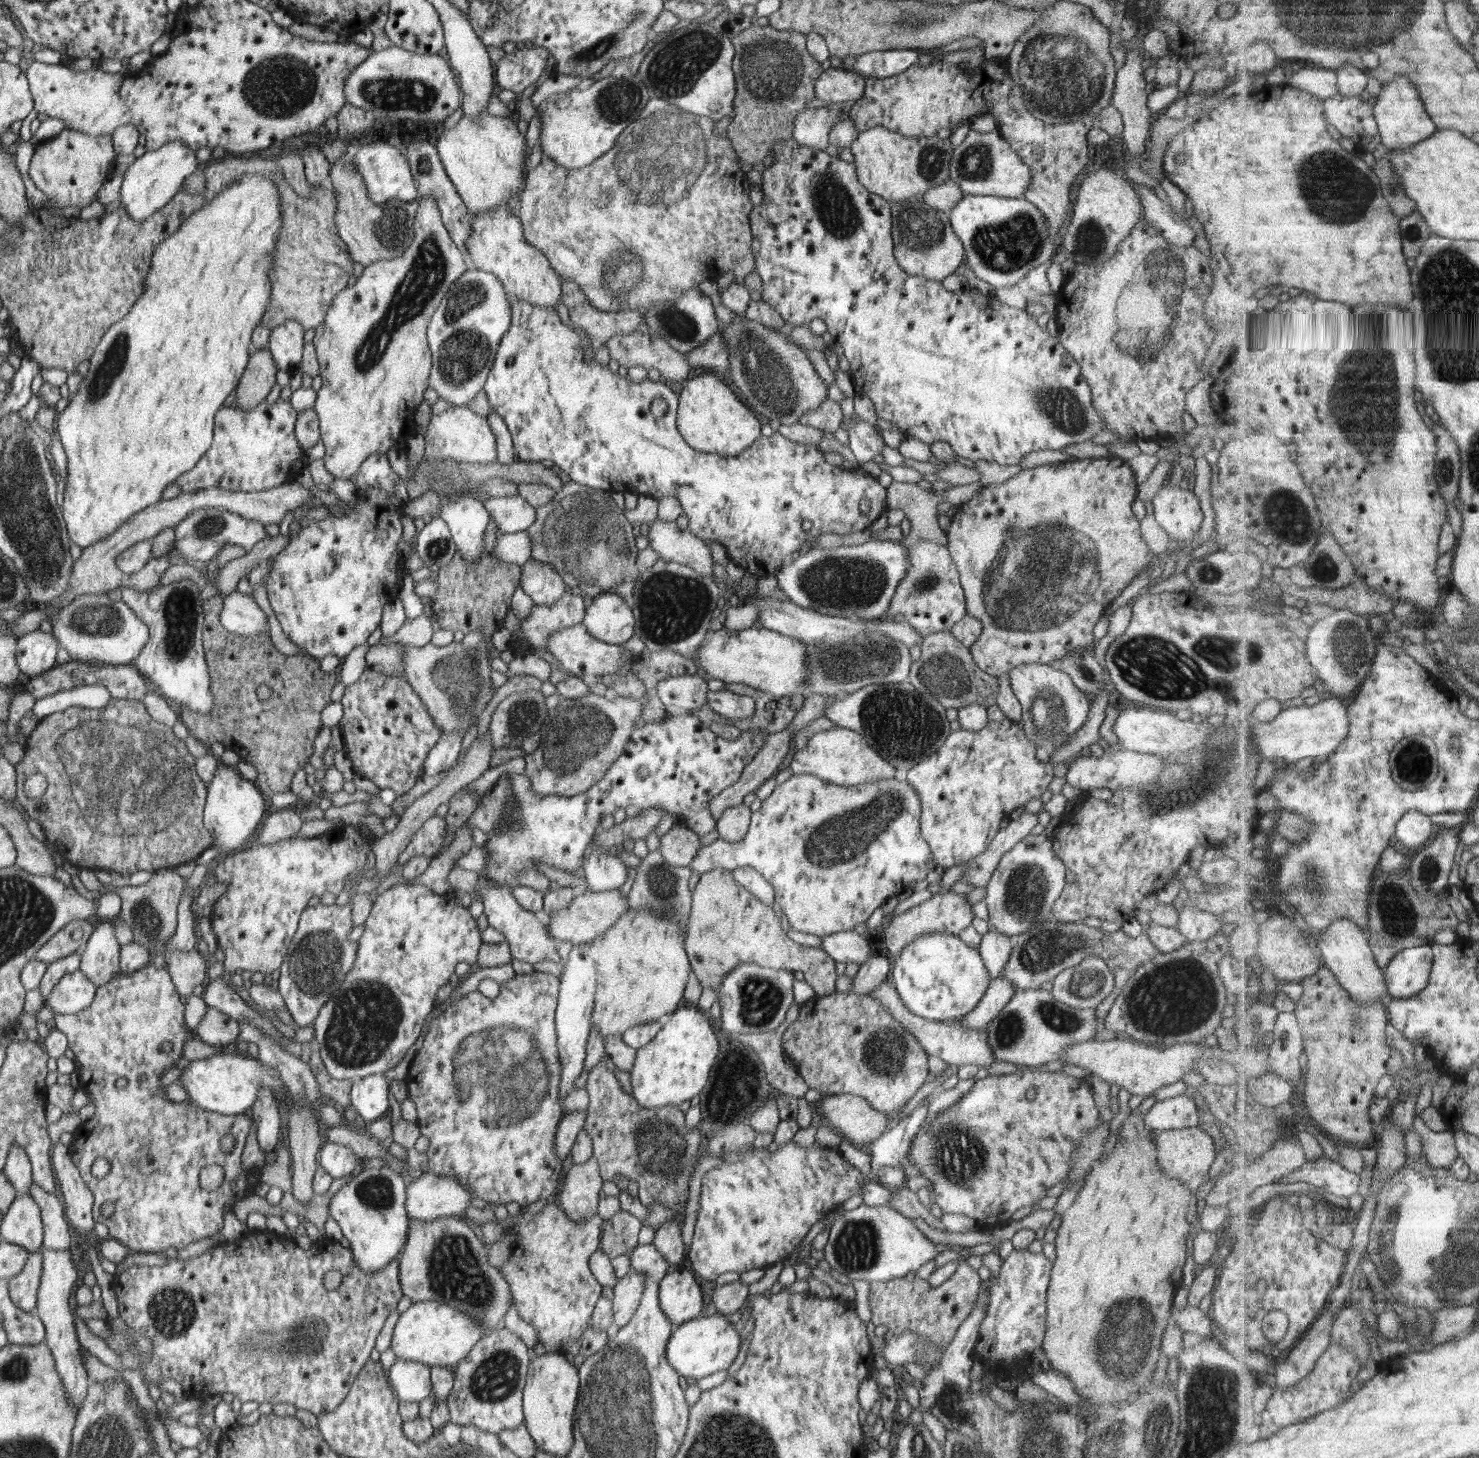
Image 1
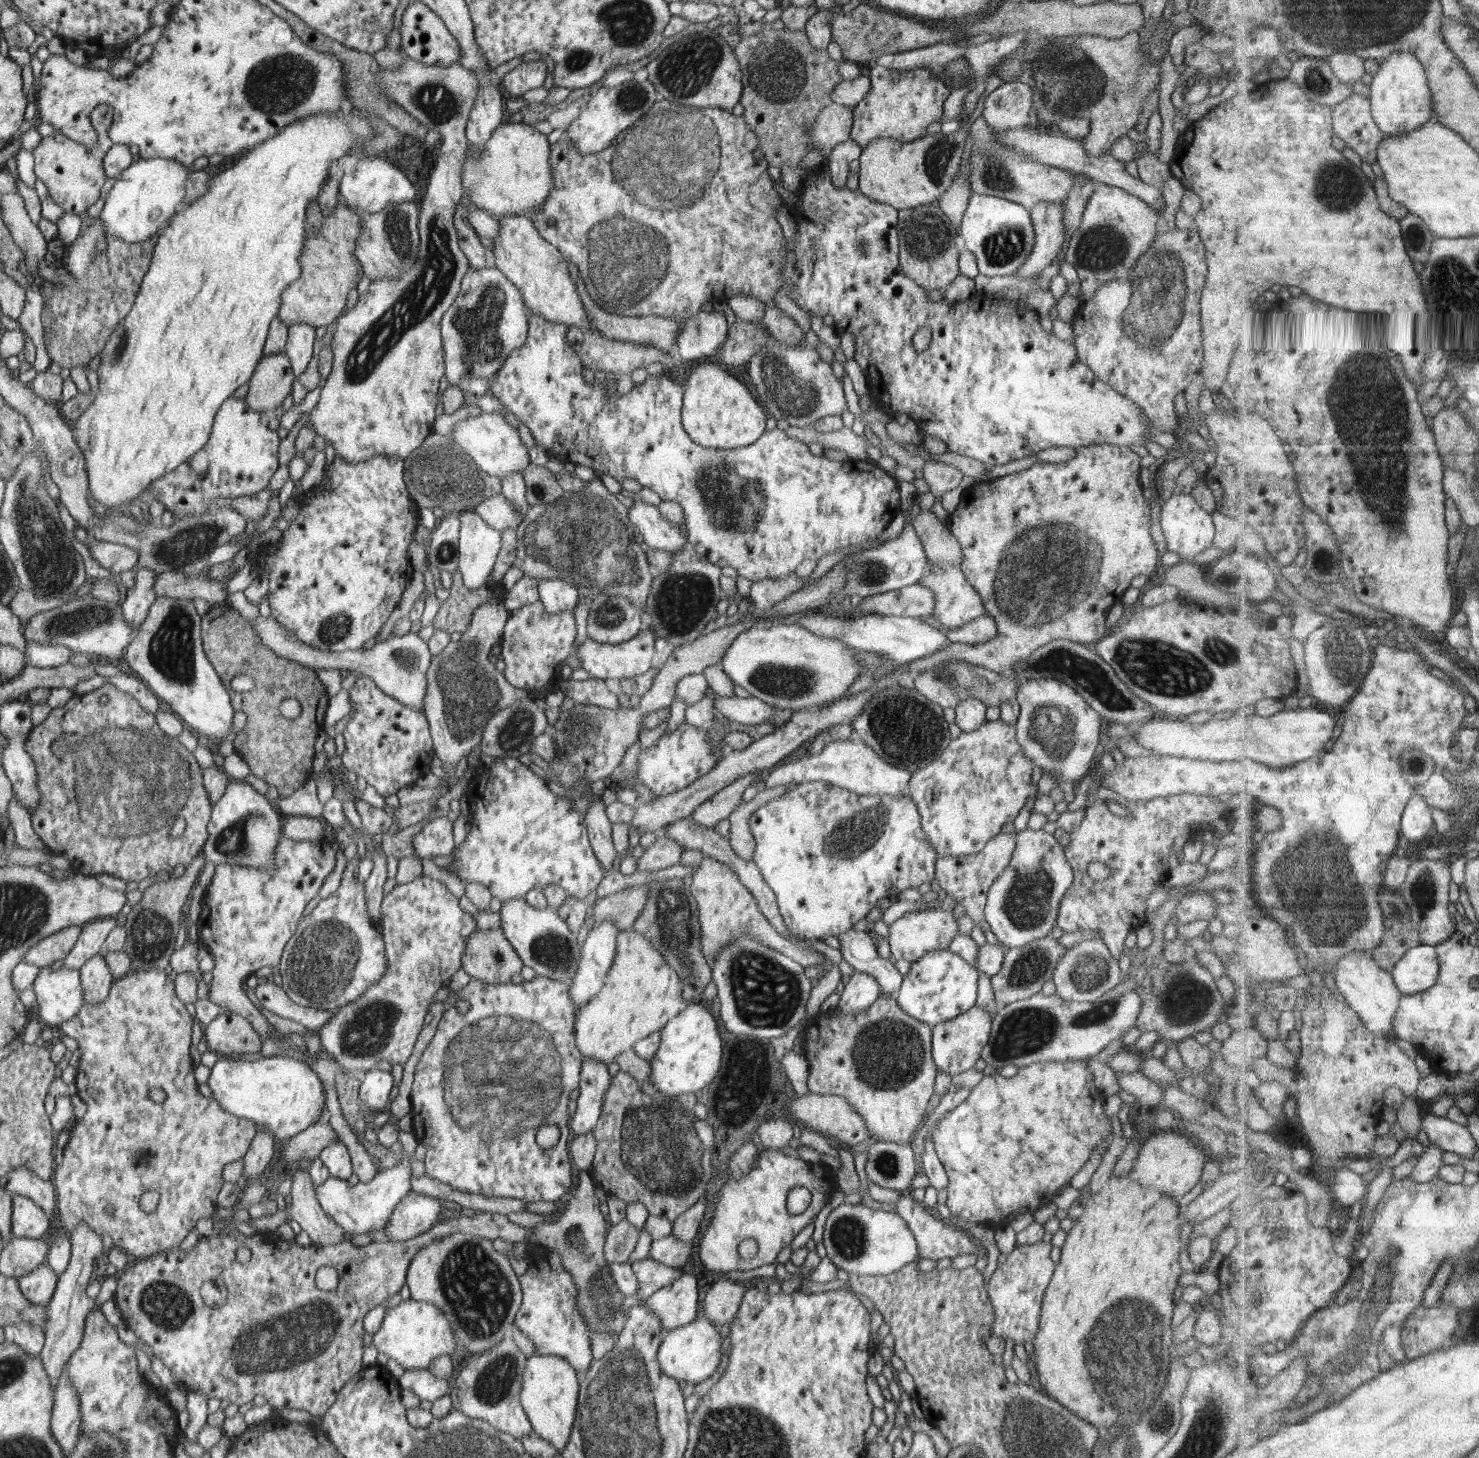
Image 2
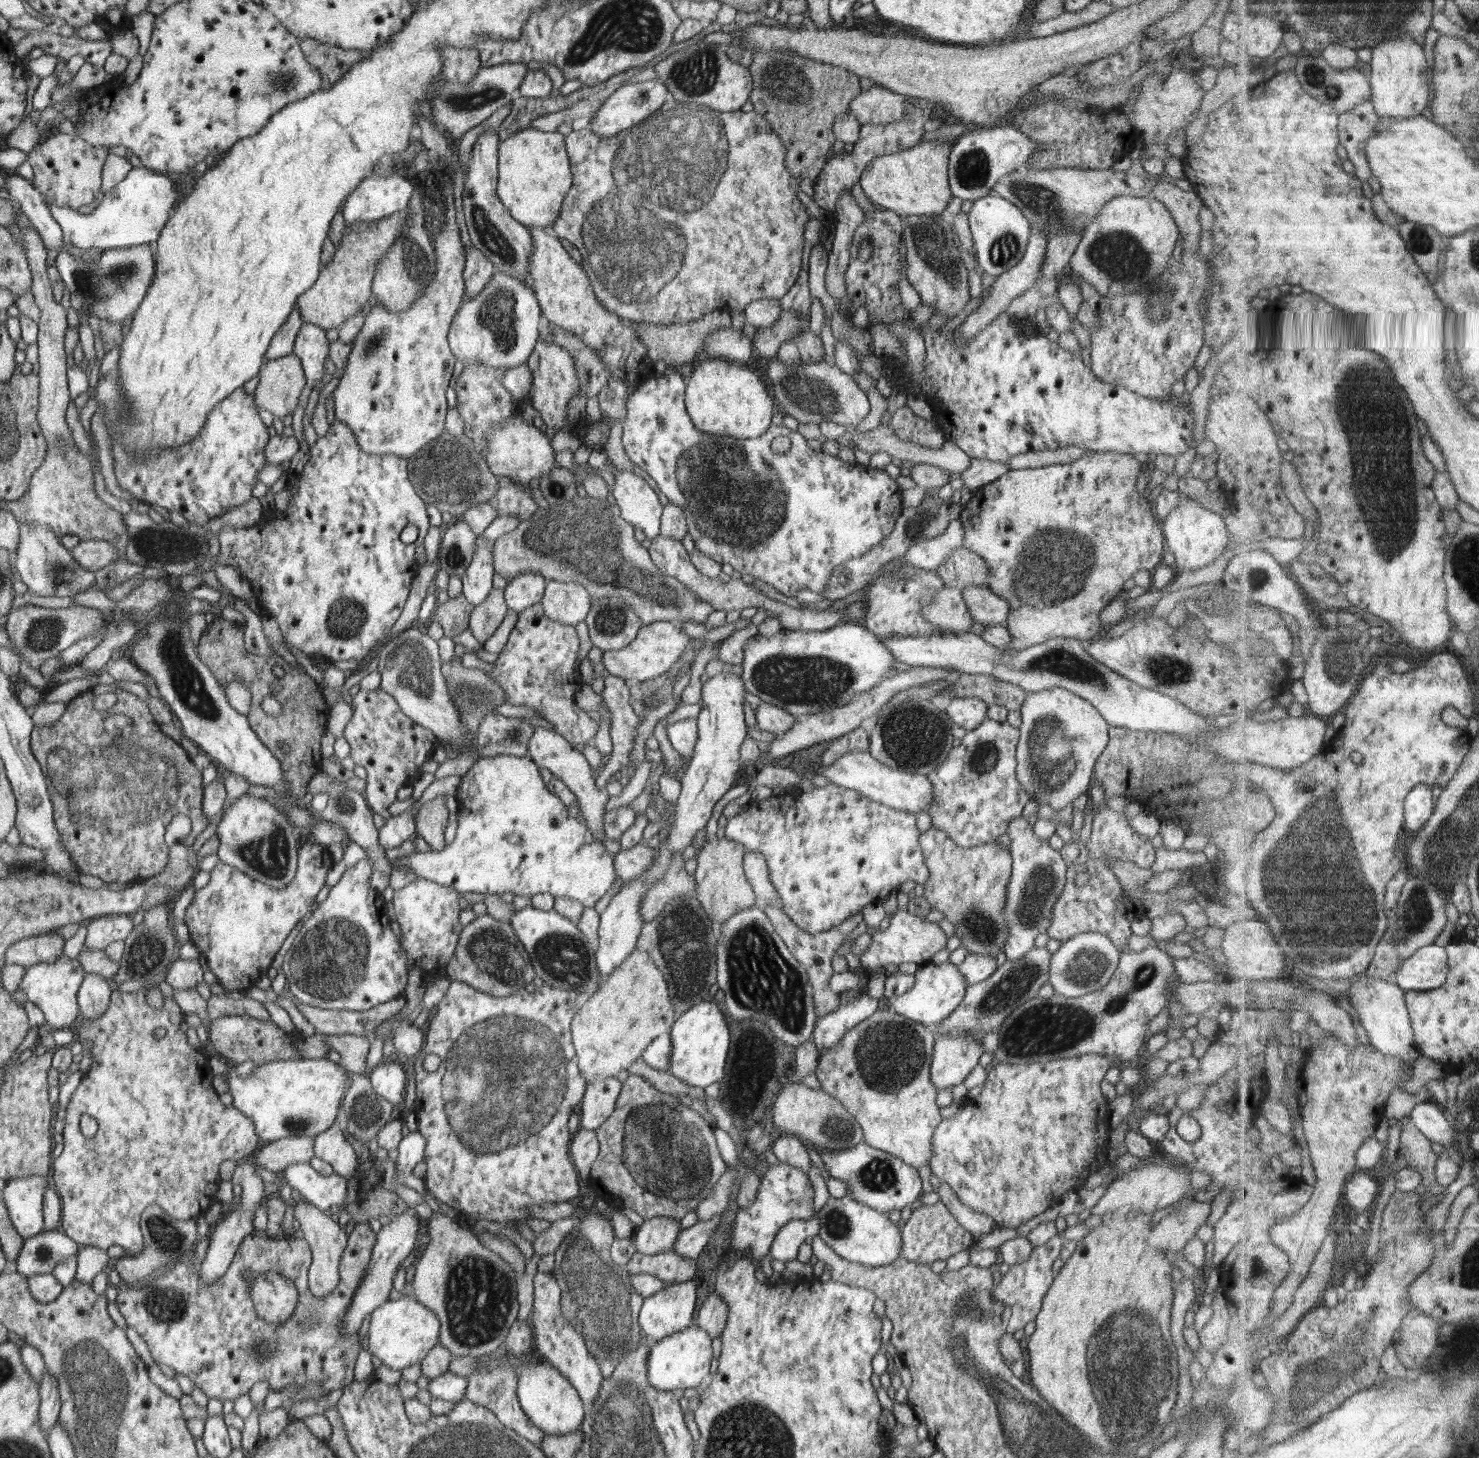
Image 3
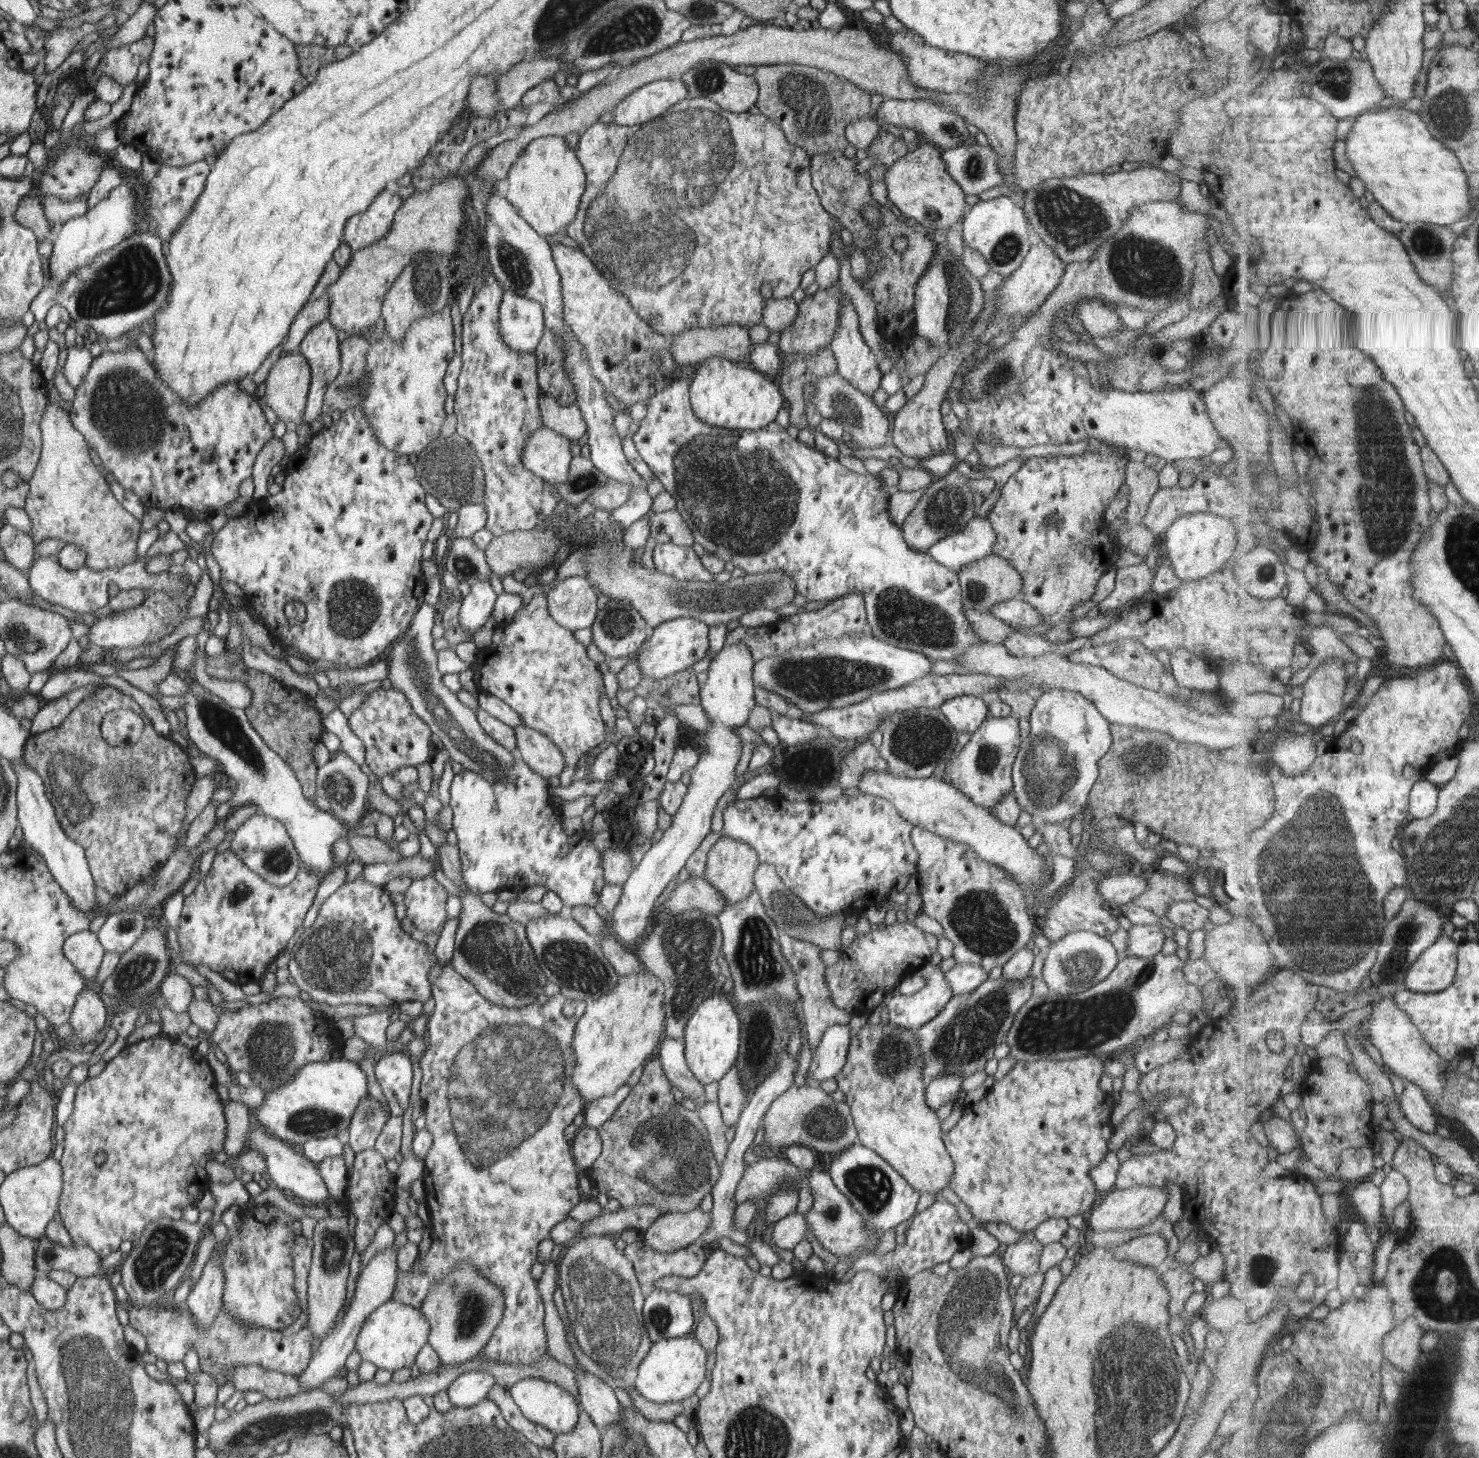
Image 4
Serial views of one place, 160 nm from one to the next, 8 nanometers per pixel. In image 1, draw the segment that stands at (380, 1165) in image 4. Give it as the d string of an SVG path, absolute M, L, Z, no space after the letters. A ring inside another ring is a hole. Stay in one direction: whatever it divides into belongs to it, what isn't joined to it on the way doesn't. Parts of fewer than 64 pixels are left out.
M269 1230L249 1231L242 1238L216 1244L199 1256L190 1259L169 1258L169 1262L163 1266L133 1265L120 1275L113 1277L112 1288L118 1301L119 1315L126 1326L139 1332L142 1336L152 1339L153 1352L151 1358L145 1356L137 1348L140 1354L141 1372L152 1384L159 1387L161 1379L174 1378L182 1385L183 1393L188 1399L208 1399L215 1394L230 1392L242 1403L272 1402L272 1404L276 1404L276 1402L286 1402L286 1404L294 1404L297 1409L308 1410L308 1412L318 1415L335 1411L347 1398L355 1378L363 1371L364 1364L367 1364L366 1360L370 1358L376 1336L380 1334L390 1312L398 1306L398 1302L403 1296L403 1287L399 1279L399 1257L401 1253L386 1268L377 1270L375 1273L367 1273L357 1265L351 1248L340 1245L340 1241L324 1242L324 1246L316 1246L316 1250L312 1250L311 1247L304 1250L304 1246L300 1246L300 1242L296 1242L296 1235L285 1237L284 1234L277 1234ZM335 1271L341 1272L341 1286L328 1291L324 1285L324 1280L328 1275L334 1274Z

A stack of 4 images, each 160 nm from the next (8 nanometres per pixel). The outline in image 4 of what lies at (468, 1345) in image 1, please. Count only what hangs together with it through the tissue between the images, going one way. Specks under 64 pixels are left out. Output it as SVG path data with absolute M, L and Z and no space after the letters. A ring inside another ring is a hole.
M390 1300L380 1305L369 1318L363 1322L355 1349L362 1360L370 1362L377 1369L396 1372L411 1367L420 1349L428 1343L430 1323L421 1310Z

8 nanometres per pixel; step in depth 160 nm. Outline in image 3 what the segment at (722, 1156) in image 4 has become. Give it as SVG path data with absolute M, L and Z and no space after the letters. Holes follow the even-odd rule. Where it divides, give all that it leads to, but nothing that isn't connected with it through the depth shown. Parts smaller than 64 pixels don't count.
M642 1058L634 1061L626 1069L630 1075L640 1075L644 1080L648 1080L652 1086L662 1093L670 1094L671 1097L687 1096L687 1102L696 1099L696 1101L700 1100L704 1104L703 1088L688 1086L686 1082L680 1082L680 1079L674 1075L648 1066Z

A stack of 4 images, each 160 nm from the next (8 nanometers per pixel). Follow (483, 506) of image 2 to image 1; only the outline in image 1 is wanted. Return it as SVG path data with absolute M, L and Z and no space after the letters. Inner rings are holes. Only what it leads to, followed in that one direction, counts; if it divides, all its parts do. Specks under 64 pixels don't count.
M519 494L508 497L486 497L483 499L492 520L506 534L526 531L536 520L536 511Z

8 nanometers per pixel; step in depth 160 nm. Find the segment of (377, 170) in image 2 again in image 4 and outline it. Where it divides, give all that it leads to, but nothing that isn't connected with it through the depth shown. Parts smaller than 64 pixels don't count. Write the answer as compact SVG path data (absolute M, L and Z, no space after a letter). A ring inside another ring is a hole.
M397 187L385 189L368 210L347 221L343 230L343 242L354 251L386 237L403 202Z

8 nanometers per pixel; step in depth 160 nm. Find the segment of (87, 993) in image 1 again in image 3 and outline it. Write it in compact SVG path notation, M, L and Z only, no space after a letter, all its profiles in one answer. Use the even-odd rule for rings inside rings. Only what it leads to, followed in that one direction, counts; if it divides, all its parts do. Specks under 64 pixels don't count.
M62 956L54 963L38 963L26 967L18 989L26 994L27 1000L42 1010L44 1022L55 1029L68 1029L80 1014L79 1002L76 1002L76 992L78 992L78 988L82 988L84 977L84 969L77 960Z

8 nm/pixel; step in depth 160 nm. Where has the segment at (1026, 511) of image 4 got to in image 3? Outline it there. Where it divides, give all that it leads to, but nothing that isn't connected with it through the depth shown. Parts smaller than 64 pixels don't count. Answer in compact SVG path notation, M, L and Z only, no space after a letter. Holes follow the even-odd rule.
M1089 451L1088 474L1082 474L1082 478L1088 478L1088 488L1044 488L1044 484L1058 484L1056 480L1060 480L1060 476L1064 478L1064 476L1070 476L1070 472L1072 472L1066 466L1048 466L1048 468L1010 469L1000 479L972 491L971 499L963 507L959 518L965 530L963 546L973 553L979 554L983 559L985 558L989 566L986 584L988 590L1005 598L1010 606L1010 615L1005 624L1006 630L1010 634L1010 645L1006 647L1006 651L1025 650L1057 637L1077 639L1080 642L1099 639L1108 628L1100 621L1100 612L1123 590L1126 580L1132 578L1138 570L1153 572L1161 564L1166 551L1161 529L1162 522L1155 518L1151 502L1142 494L1138 494L1134 488L1141 468L1142 464L1132 454L1116 453L1115 451Z

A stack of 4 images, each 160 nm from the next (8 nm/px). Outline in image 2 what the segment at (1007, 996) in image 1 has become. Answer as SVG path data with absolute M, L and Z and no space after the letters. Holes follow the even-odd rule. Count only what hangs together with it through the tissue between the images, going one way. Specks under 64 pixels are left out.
M974 1005L964 1011L964 1014L933 1026L931 1053L937 1070L950 1074L952 1077L974 1067L981 1058L981 1050L989 1043L992 1021L986 1009Z

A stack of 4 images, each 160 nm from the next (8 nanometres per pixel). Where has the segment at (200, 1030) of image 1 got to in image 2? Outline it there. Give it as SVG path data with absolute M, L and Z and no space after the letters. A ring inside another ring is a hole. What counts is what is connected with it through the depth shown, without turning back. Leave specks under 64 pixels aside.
M219 1014L203 1027L207 1048L228 1057L240 1057L245 1052L261 1052L262 1036L252 1023L239 1014Z

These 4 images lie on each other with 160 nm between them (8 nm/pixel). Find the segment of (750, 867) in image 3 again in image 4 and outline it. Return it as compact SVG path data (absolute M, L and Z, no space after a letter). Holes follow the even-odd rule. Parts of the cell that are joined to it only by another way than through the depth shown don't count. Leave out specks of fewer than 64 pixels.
M765 862L759 863L756 872L754 873L754 886L755 890L760 894L760 899L764 904L765 911L774 921L775 925L781 931L785 931L788 936L792 938L799 938L814 944L816 947L820 947L821 950L840 950L840 935L843 930L842 925L844 924L844 915L842 912L834 913L827 917L821 917L810 910L797 896L794 896L792 892L788 890L785 884L781 881L778 876L777 870L771 864Z

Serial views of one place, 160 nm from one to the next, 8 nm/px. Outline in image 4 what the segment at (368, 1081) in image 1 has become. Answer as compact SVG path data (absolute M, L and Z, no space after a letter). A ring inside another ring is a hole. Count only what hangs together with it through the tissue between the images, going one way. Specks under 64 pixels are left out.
M401 1051L386 1052L375 1064L375 1077L384 1094L391 1117L403 1116L410 1106L412 1088L411 1057Z

